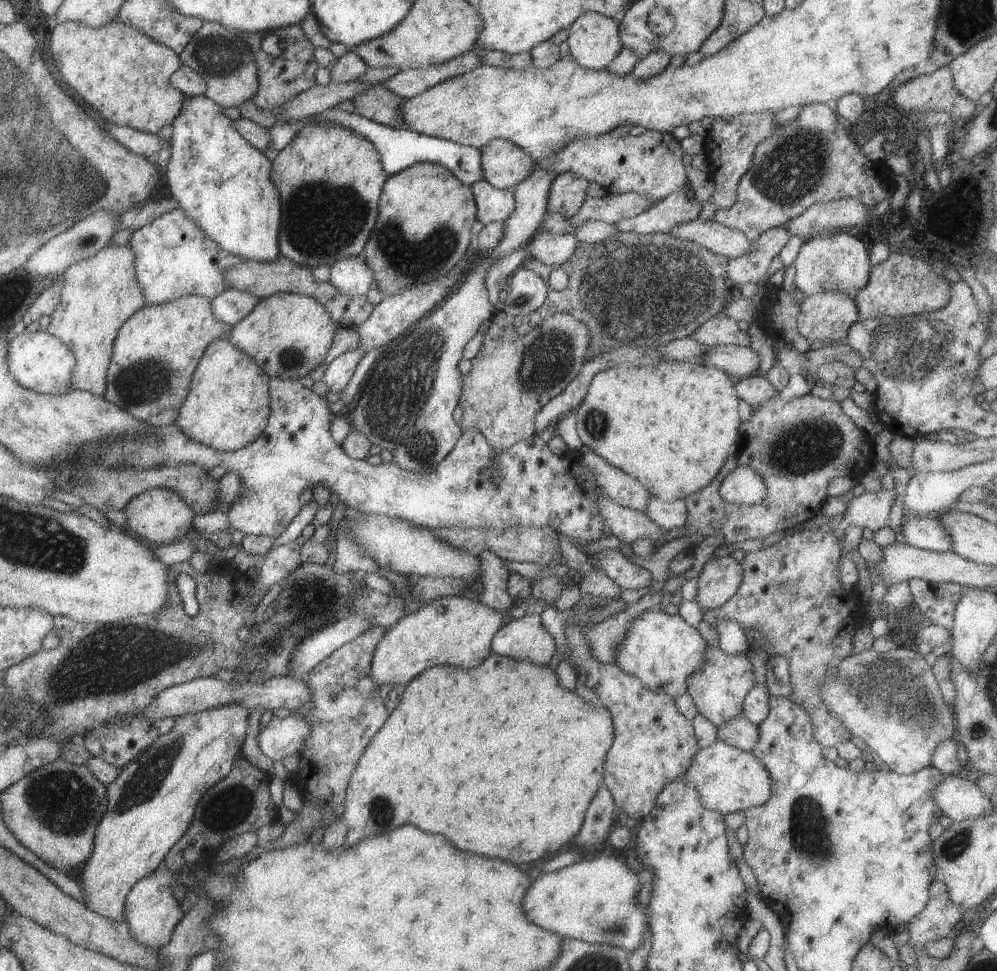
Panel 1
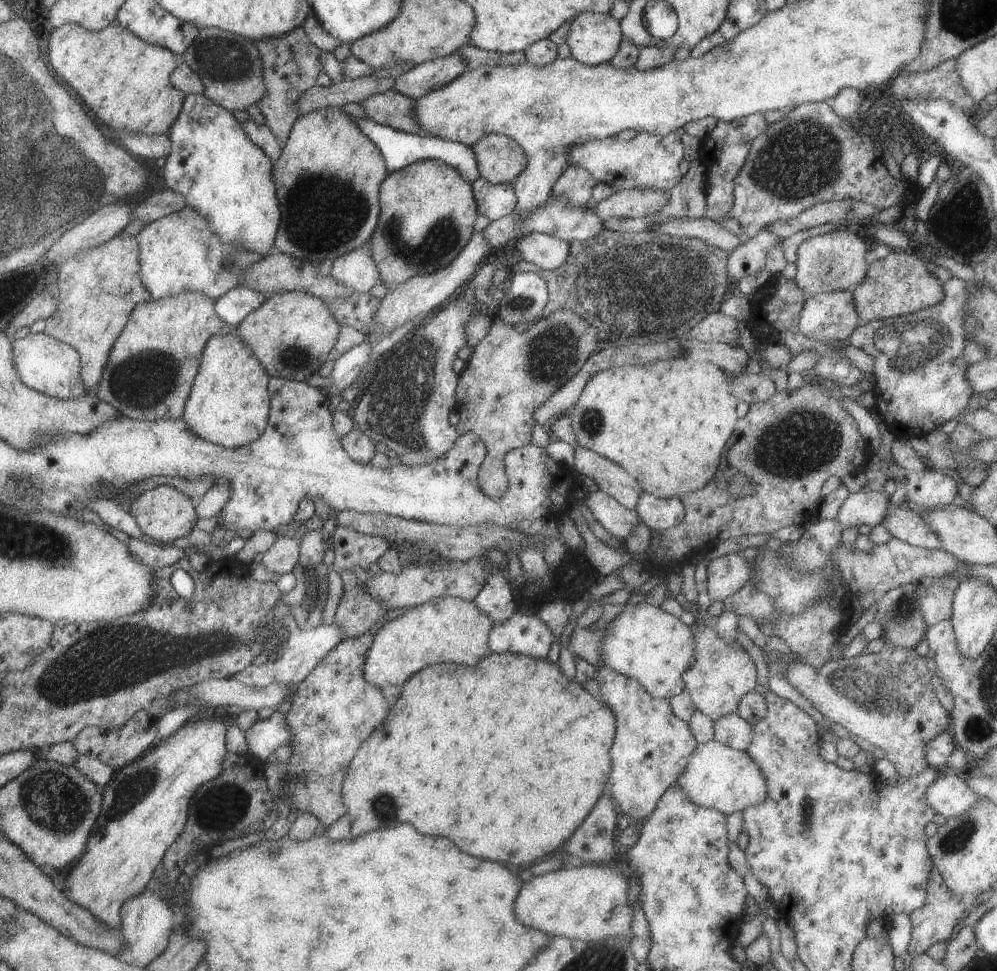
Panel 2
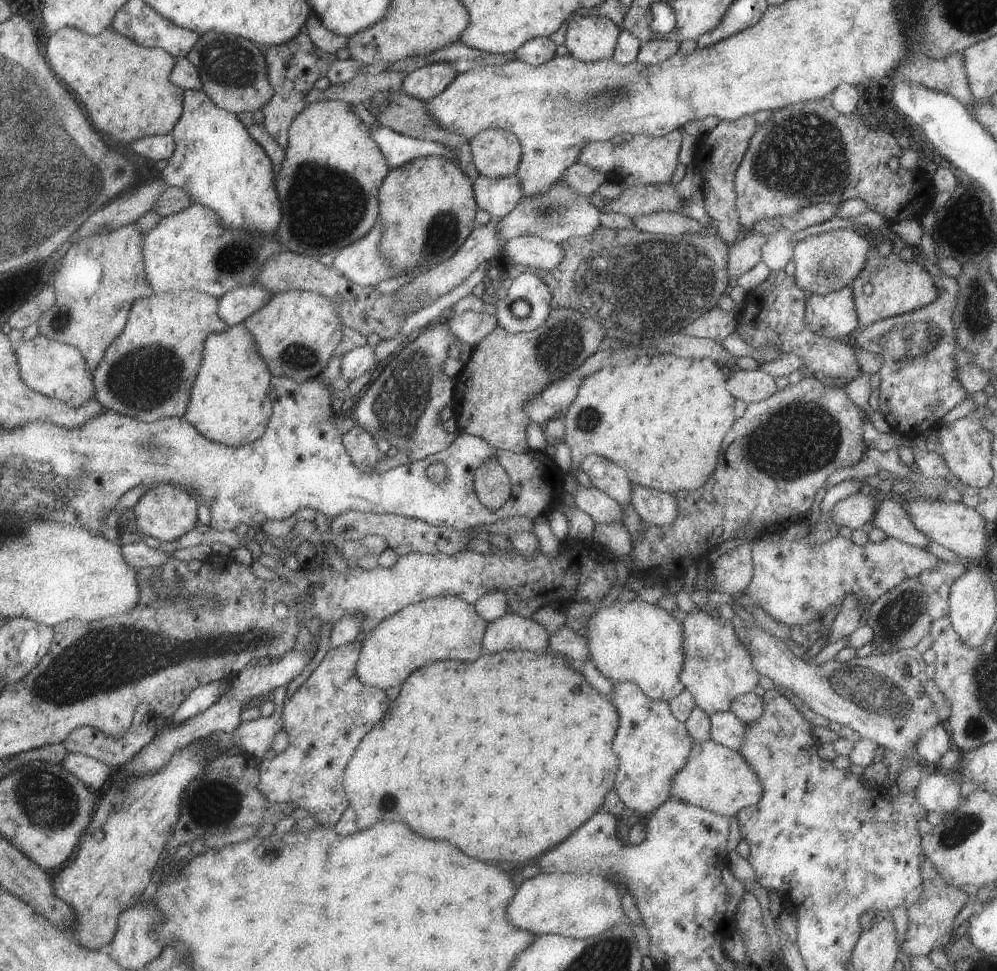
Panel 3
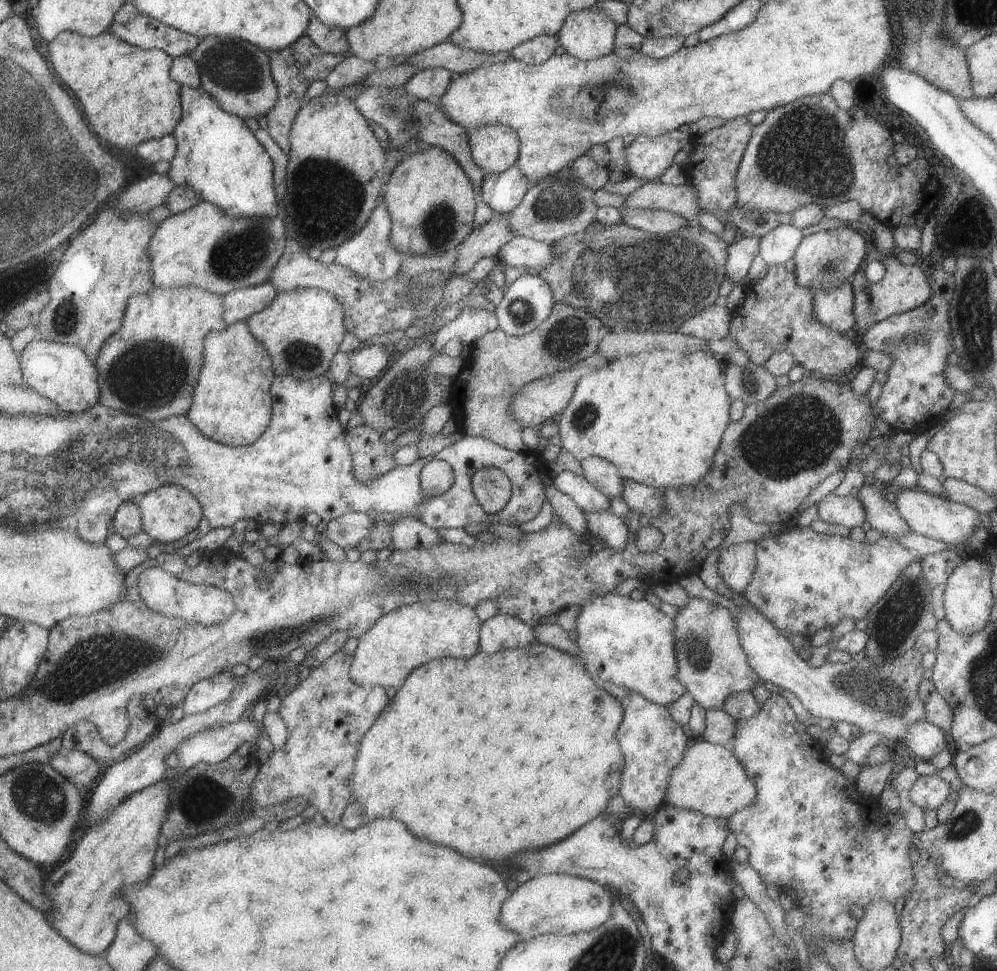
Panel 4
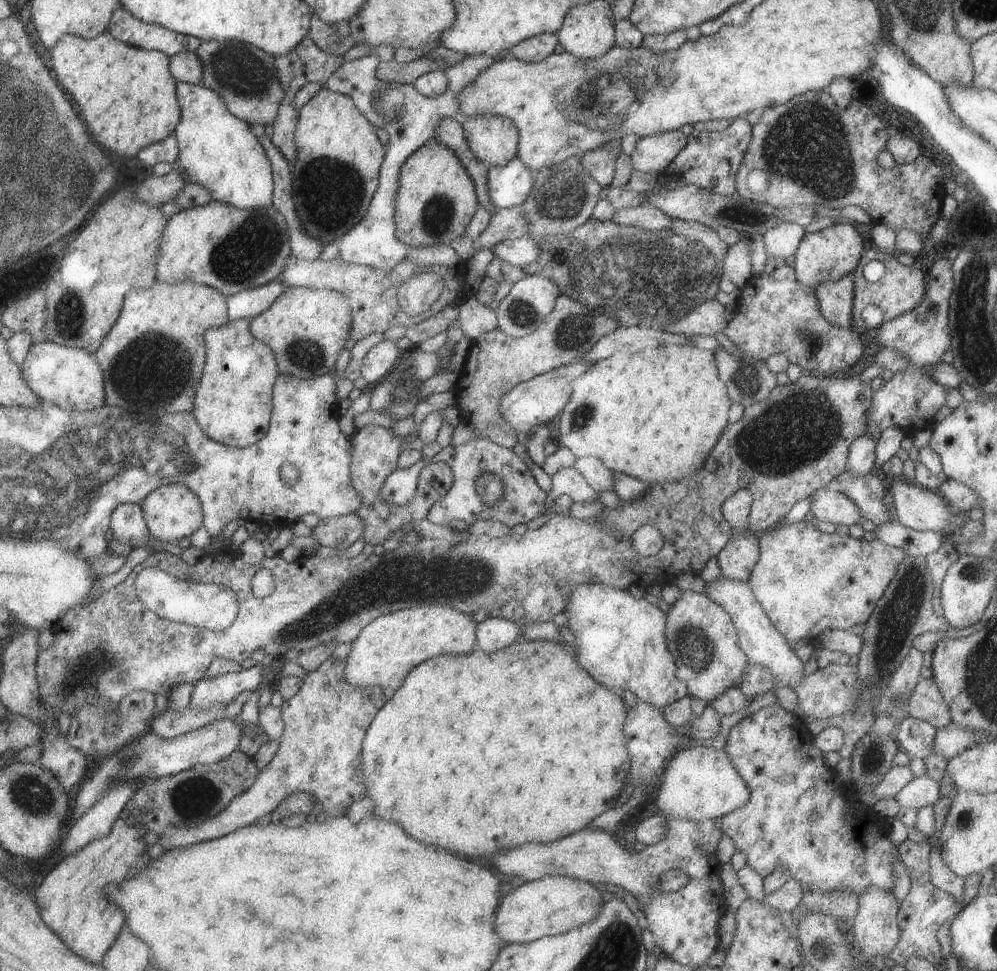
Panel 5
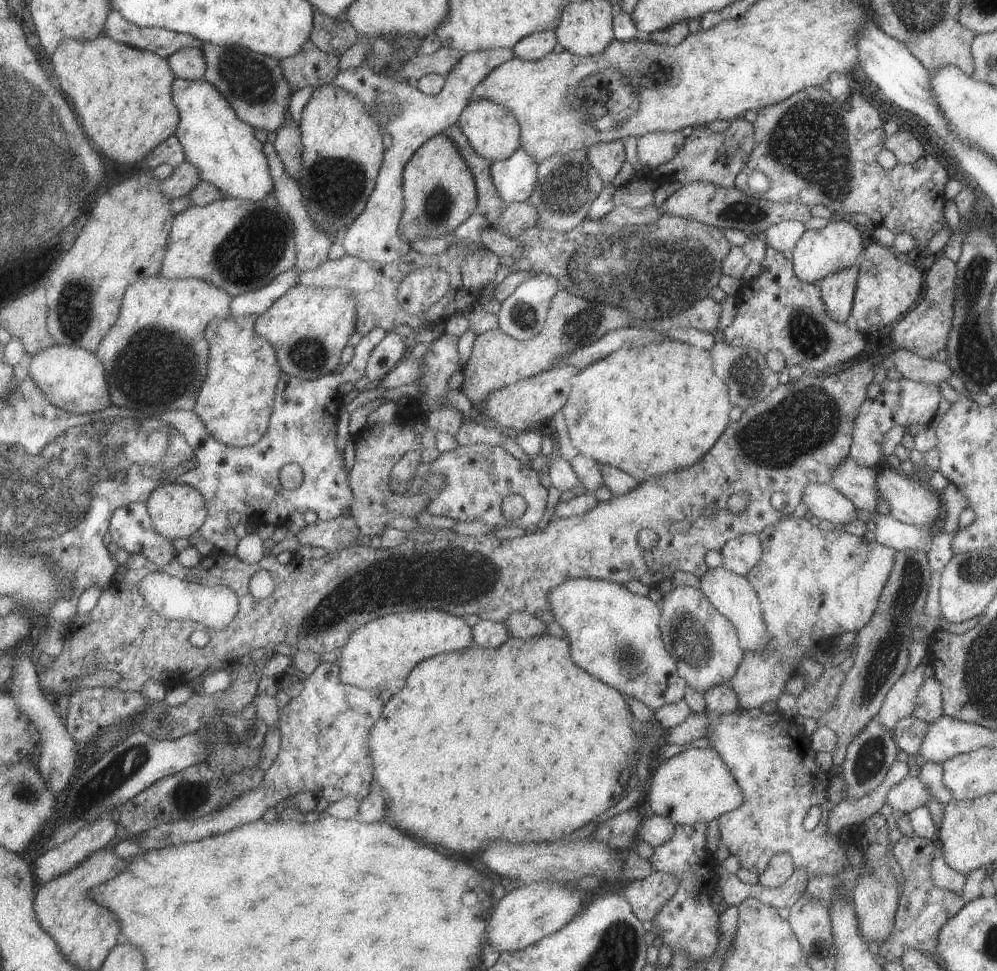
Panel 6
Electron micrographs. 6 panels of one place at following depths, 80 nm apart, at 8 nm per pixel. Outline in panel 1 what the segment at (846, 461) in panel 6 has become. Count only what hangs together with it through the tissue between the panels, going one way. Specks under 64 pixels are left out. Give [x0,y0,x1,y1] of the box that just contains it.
[900,512,951,552]

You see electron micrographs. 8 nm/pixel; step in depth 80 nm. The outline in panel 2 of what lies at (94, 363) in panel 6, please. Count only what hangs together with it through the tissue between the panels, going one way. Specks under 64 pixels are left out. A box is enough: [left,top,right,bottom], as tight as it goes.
[12,333,85,399]

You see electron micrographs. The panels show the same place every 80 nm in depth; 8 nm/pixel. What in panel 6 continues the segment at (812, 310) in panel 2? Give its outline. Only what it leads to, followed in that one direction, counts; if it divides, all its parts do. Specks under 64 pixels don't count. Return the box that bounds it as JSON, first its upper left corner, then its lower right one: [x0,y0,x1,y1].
[817,265,858,322]

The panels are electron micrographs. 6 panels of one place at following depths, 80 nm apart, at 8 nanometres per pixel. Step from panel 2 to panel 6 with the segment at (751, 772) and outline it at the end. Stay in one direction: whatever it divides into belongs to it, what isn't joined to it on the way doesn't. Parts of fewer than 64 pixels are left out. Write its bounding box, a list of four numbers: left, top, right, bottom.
[644,747,743,825]

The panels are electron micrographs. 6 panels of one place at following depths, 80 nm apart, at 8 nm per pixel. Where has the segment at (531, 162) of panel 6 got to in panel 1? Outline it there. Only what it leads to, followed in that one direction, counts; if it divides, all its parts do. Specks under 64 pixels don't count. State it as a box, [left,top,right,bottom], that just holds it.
[471,178,514,225]

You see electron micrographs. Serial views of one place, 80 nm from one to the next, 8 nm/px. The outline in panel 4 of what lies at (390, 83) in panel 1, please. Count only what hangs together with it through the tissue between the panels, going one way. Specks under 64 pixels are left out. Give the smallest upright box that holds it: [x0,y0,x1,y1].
[403,68,453,102]

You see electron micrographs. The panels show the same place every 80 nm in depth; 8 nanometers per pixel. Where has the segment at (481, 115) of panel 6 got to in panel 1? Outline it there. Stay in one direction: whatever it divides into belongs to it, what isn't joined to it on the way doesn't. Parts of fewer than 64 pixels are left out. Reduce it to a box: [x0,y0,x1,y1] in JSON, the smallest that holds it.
[480,139,538,189]

